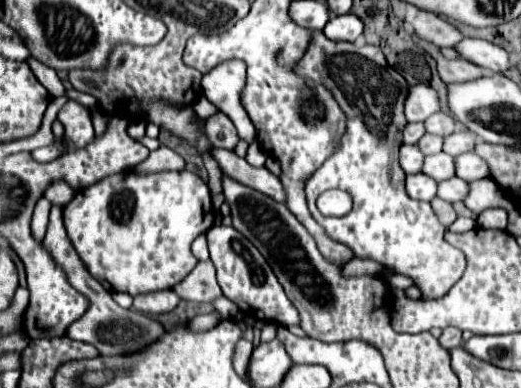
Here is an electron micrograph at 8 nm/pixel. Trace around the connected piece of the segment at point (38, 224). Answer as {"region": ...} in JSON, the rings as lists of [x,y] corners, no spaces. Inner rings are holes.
{"region":[[[42,197],[34,209],[34,215],[32,215],[32,235],[36,241],[42,241],[44,239],[44,245],[48,247],[48,253],[52,255],[52,259],[56,259],[56,263],[62,267],[62,271],[66,271],[66,277],[68,281],[74,285],[74,289],[78,289],[80,293],[84,293],[88,299],[90,299],[90,307],[86,311],[84,317],[80,317],[76,323],[72,323],[68,327],[68,337],[74,339],[74,341],[82,341],[82,343],[90,343],[94,345],[100,355],[118,355],[118,353],[132,353],[132,351],[138,351],[140,347],[146,347],[150,343],[154,343],[162,333],[164,333],[164,327],[146,317],[144,313],[138,313],[134,309],[122,309],[114,299],[112,295],[86,271],[86,267],[82,265],[78,253],[72,249],[72,243],[66,235],[66,229],[64,229],[64,223],[62,223],[62,209],[60,207],[52,207],[52,203]],[[48,213],[50,213],[50,225],[48,225]],[[46,233],[46,237],[44,237]]]}

